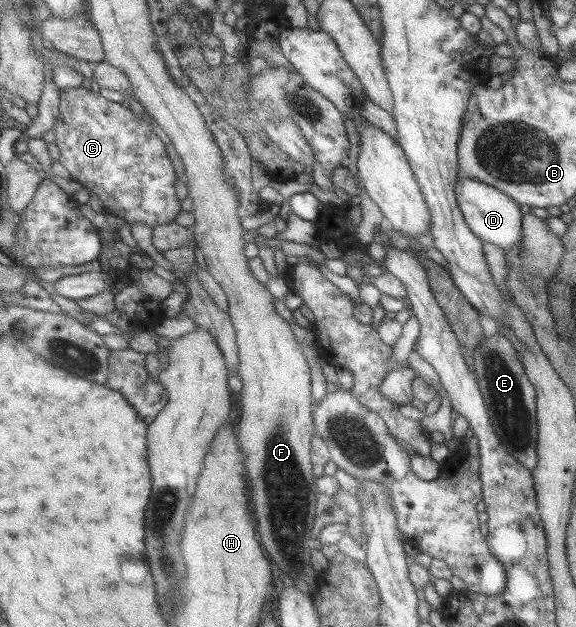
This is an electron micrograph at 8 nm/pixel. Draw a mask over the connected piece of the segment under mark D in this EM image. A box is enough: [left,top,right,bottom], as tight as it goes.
[456,179,523,254]

